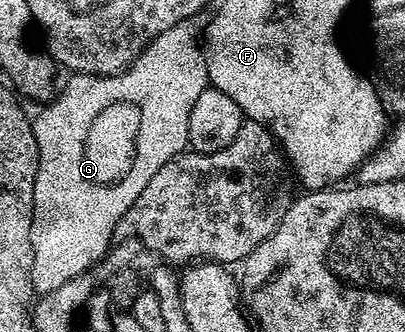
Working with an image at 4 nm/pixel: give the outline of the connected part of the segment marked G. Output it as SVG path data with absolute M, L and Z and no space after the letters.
M184 22L165 30L148 44L147 49L135 59L135 63L125 72L117 76L85 76L75 74L70 77L67 85L62 85L61 95L52 99L50 103L39 113L34 113L31 125L33 134L37 138L37 150L39 151L39 169L37 170L37 182L33 186L33 202L35 213L33 214L33 226L31 227L31 241L33 242L33 286L36 293L42 294L57 290L57 286L65 286L73 278L82 276L92 271L91 267L98 265L112 247L111 235L118 220L131 206L146 184L166 163L174 160L188 147L187 123L194 108L194 103L201 98L203 91L208 88L207 59L203 57L203 48L195 41L195 32L190 23Z

